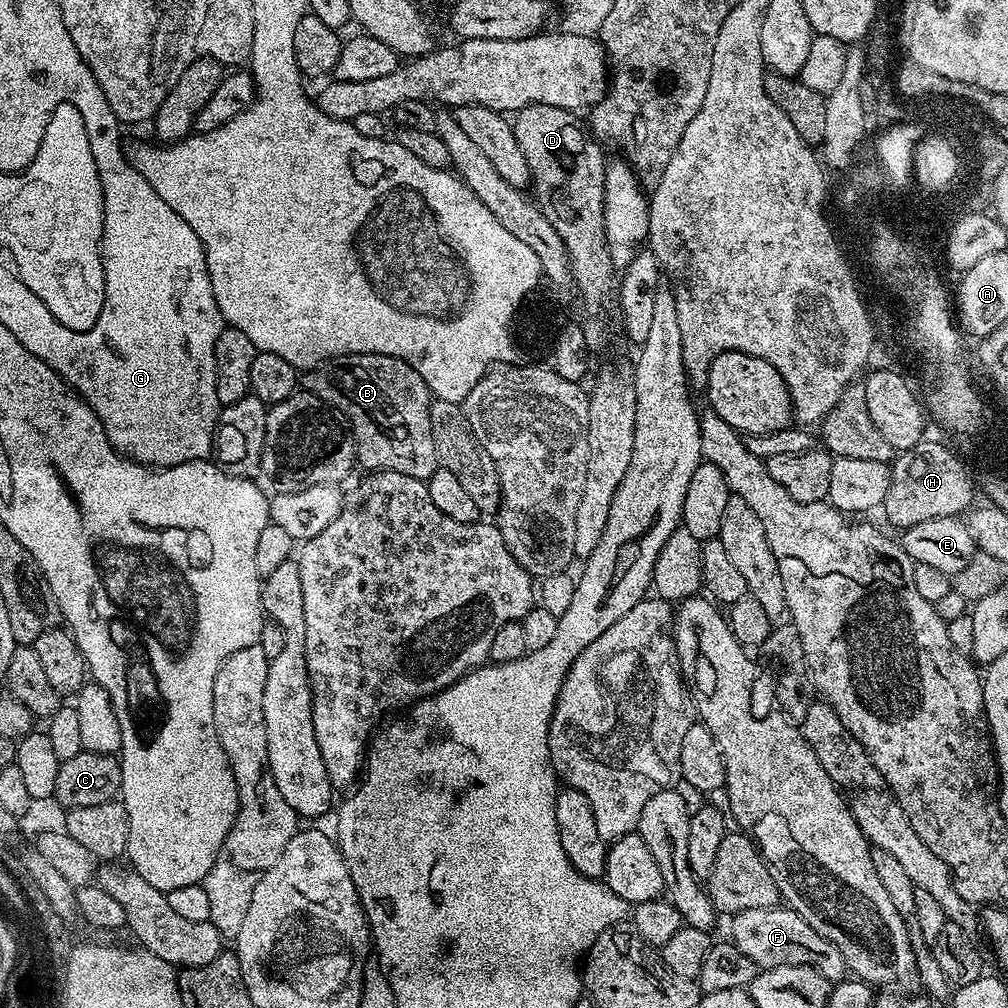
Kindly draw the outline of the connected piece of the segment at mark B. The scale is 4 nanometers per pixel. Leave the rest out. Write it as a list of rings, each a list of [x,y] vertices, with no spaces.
[[[359,352],[353,356],[341,356],[326,360],[315,368],[305,371],[302,376],[303,391],[313,392],[318,399],[331,404],[342,413],[352,429],[356,447],[356,464],[374,472],[397,472],[410,478],[427,482],[438,467],[434,450],[434,434],[430,430],[430,406],[434,399],[432,391],[422,382],[422,374],[414,370],[405,360],[386,354]]]

